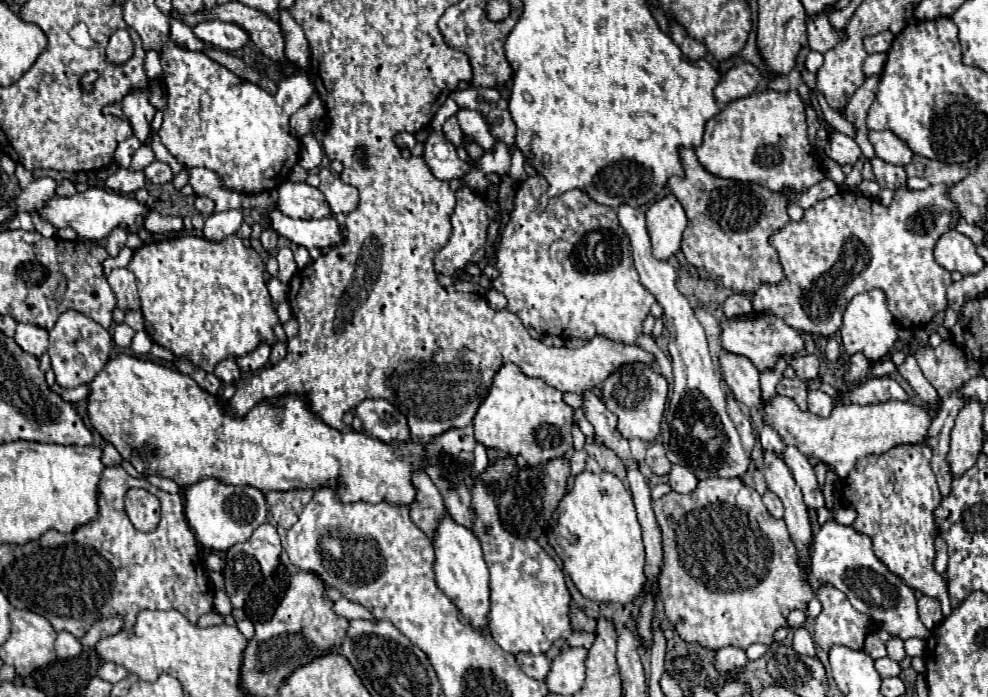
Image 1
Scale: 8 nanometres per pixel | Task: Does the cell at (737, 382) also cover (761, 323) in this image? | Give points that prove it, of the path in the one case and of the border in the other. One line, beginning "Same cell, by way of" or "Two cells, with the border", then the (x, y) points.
Two cells, with the border (723, 349), (732, 351), (734, 354), (741, 354), (746, 356), (746, 358), (749, 358), (752, 361), (752, 364), (754, 364), (755, 370)

